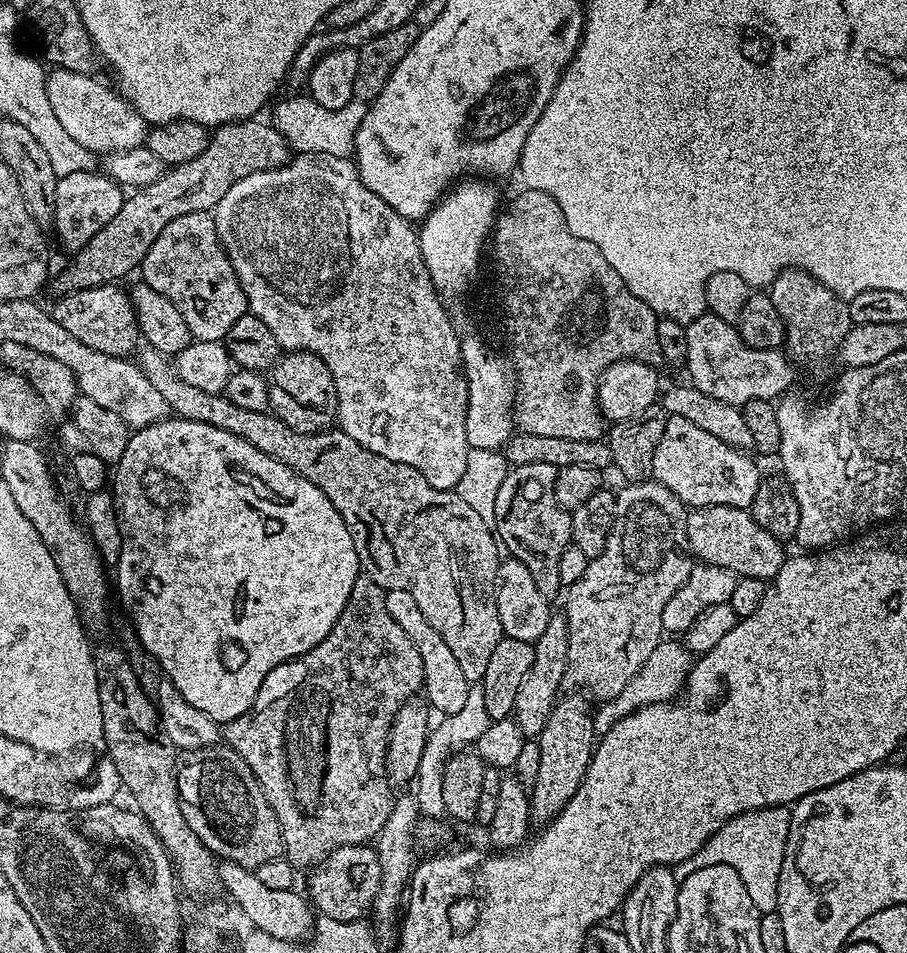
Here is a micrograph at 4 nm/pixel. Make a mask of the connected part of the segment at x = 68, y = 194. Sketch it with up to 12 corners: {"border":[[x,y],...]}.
{"border":[[99,171],[59,177],[52,228],[72,254],[122,210]]}

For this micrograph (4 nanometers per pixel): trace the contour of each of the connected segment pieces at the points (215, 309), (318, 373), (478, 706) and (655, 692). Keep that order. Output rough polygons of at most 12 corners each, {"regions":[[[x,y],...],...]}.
{"regions":[[[207,212],[174,218],[138,269],[189,337],[223,341],[248,299]],[[288,350],[266,373],[268,406],[290,430],[337,419],[334,378]],[[483,689],[431,727],[414,781],[425,817],[446,814],[442,774],[451,753],[491,724]],[[661,639],[622,694],[594,712],[597,733],[685,691],[693,653]]]}

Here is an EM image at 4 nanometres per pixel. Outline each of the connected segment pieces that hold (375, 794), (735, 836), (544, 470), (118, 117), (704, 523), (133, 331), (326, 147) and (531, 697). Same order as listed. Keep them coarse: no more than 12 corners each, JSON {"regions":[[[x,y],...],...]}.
{"regions":[[[361,574],[223,743],[286,859],[390,818],[387,734],[422,658]],[[791,811],[732,816],[686,861],[730,866],[775,912]],[[546,462],[509,470],[491,521],[549,598],[572,543]],[[53,67],[47,111],[97,154],[145,147],[148,121],[115,87]],[[734,506],[685,515],[688,551],[771,582],[785,545]],[[116,284],[65,292],[52,316],[90,350],[125,358],[142,337]],[[301,94],[272,127],[297,153],[351,157],[368,104],[338,110]],[[549,615],[514,719],[539,738],[568,666],[568,623]]]}

